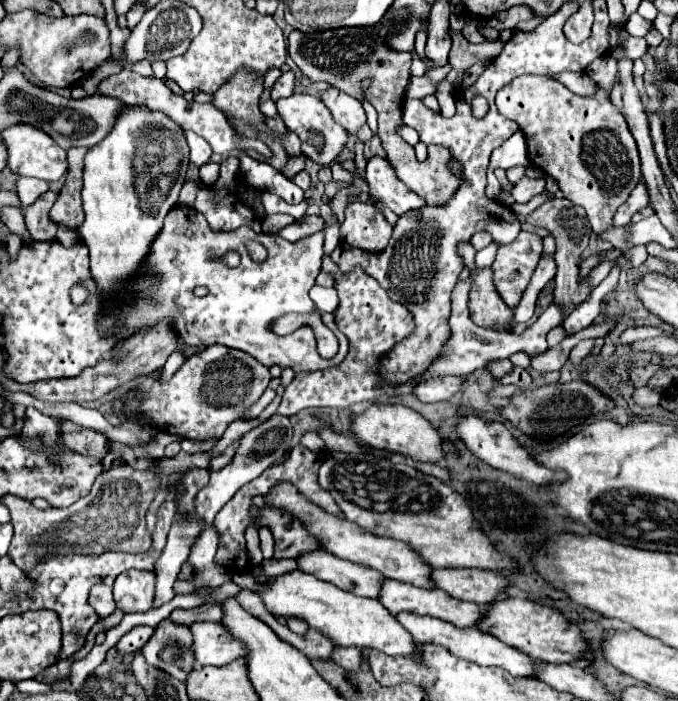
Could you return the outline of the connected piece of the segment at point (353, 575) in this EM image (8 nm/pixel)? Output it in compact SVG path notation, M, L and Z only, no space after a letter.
M326 550L308 552L296 562L302 572L314 574L316 578L334 584L340 590L354 592L356 596L378 598L380 582L384 582L384 576L378 570L372 570L368 566L358 566L348 560L340 560Z

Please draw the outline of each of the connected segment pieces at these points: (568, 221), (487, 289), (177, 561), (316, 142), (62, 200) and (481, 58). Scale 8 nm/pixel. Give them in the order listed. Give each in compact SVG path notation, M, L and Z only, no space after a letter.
M554 198L550 200L548 204L542 204L538 206L530 216L526 216L526 222L528 224L534 224L534 226L540 226L540 228L546 228L554 240L556 240L556 254L554 254L554 260L556 260L556 266L558 266L558 272L556 272L556 288L554 288L554 300L558 302L564 302L564 310L566 314L570 314L580 302L584 302L588 298L588 294L592 292L592 288L596 288L610 272L611 268L616 262L610 262L610 264L600 264L598 268L594 268L590 272L592 278L588 280L578 280L578 260L580 260L580 254L584 252L584 248L588 246L588 240L590 240L590 226L588 226L588 218L584 214L584 208L576 206L576 212L574 212L574 206L568 202L568 200L560 200L560 198Z
M460 242L458 254L464 262L464 266L470 270L470 296L468 296L468 308L470 316L478 326L488 326L502 330L504 324L512 320L512 310L504 304L500 294L496 292L496 286L492 282L492 268L478 268L474 262L476 248L470 242Z
M174 518L168 532L168 542L154 568L156 594L152 608L160 608L174 598L172 586L176 582L182 562L188 558L188 546L192 546L192 538L196 538L196 534L200 534L200 526L196 526L196 522L180 522L180 518Z
M296 92L288 98L278 100L276 106L278 106L278 112L280 112L282 120L286 122L286 126L300 138L302 154L306 158L310 158L314 164L318 164L320 168L332 166L336 162L336 158L342 154L342 150L346 148L350 134L332 118L332 112L326 108L326 104L316 96Z
M70 148L68 150L68 162L70 170L66 174L66 184L58 194L58 200L54 202L50 210L50 218L56 224L66 224L70 228L80 228L84 222L84 210L82 210L82 160L86 150L84 148Z
M452 32L452 50L456 50L456 68L458 70L468 70L470 66L474 66L476 62L490 62L492 58L496 58L502 50L502 40L496 42L482 42L482 44L472 44L468 42L460 32Z

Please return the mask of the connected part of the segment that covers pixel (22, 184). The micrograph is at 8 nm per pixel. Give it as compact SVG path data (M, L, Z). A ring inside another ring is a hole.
M20 178L18 180L18 192L20 192L20 200L24 202L24 208L28 208L42 192L46 192L46 182L40 180L32 180L32 178Z

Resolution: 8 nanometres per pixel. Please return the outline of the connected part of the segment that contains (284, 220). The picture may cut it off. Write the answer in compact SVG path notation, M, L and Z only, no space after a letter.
M272 214L272 216L266 216L262 220L262 230L276 234L280 228L284 228L284 226L288 226L292 222L294 222L294 218L288 216L288 214Z

